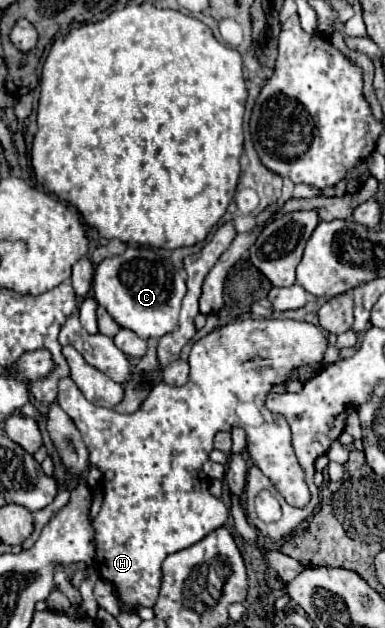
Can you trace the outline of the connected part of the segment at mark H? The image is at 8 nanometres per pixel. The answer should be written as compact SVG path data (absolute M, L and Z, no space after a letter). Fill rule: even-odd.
M254 304L252 308L252 314L260 316L260 318L266 318L266 320L242 320L238 322L238 318L226 324L226 326L220 326L216 328L210 336L198 340L194 346L192 346L192 352L190 352L190 382L182 388L176 388L176 386L168 386L166 382L160 382L154 386L154 390L150 392L150 396L146 398L146 402L132 414L118 414L110 408L102 408L102 406L96 406L92 402L88 402L84 398L84 394L78 390L78 386L70 380L70 378L64 378L60 384L58 384L58 404L62 406L62 410L74 420L76 428L80 428L80 434L84 438L84 444L90 452L90 462L94 466L98 466L102 470L102 476L104 476L104 502L102 502L102 510L100 514L94 518L94 528L96 528L96 562L94 562L94 568L98 572L98 576L102 580L108 580L116 594L118 594L118 600L122 602L122 608L126 612L136 612L140 606L154 606L156 604L156 598L158 598L158 590L160 590L160 582L162 582L162 562L168 554L174 554L178 550L184 550L196 542L200 542L204 536L208 536L210 532L218 530L220 526L224 526L228 522L228 508L224 504L220 504L218 498L214 498L210 492L208 492L208 478L204 476L202 472L202 464L208 460L208 454L212 452L212 438L218 430L232 430L234 426L242 426L246 430L246 436L248 436L248 452L250 452L250 458L252 462L258 462L258 468L270 478L270 482L274 484L274 488L284 496L284 500L296 508L304 508L308 502L310 502L310 490L308 490L308 484L304 480L304 470L302 466L298 464L298 458L294 454L294 448L292 448L292 436L290 436L290 428L288 428L288 422L280 416L280 414L272 414L264 400L266 400L266 394L270 392L270 386L272 384L286 384L290 378L294 378L296 370L302 366L302 364L320 364L322 358L324 358L324 352L326 352L326 346L328 346L328 340L326 336L320 332L318 326L310 324L310 322L300 322L300 320L274 320L270 318L272 316L272 310L260 306L260 304Z

